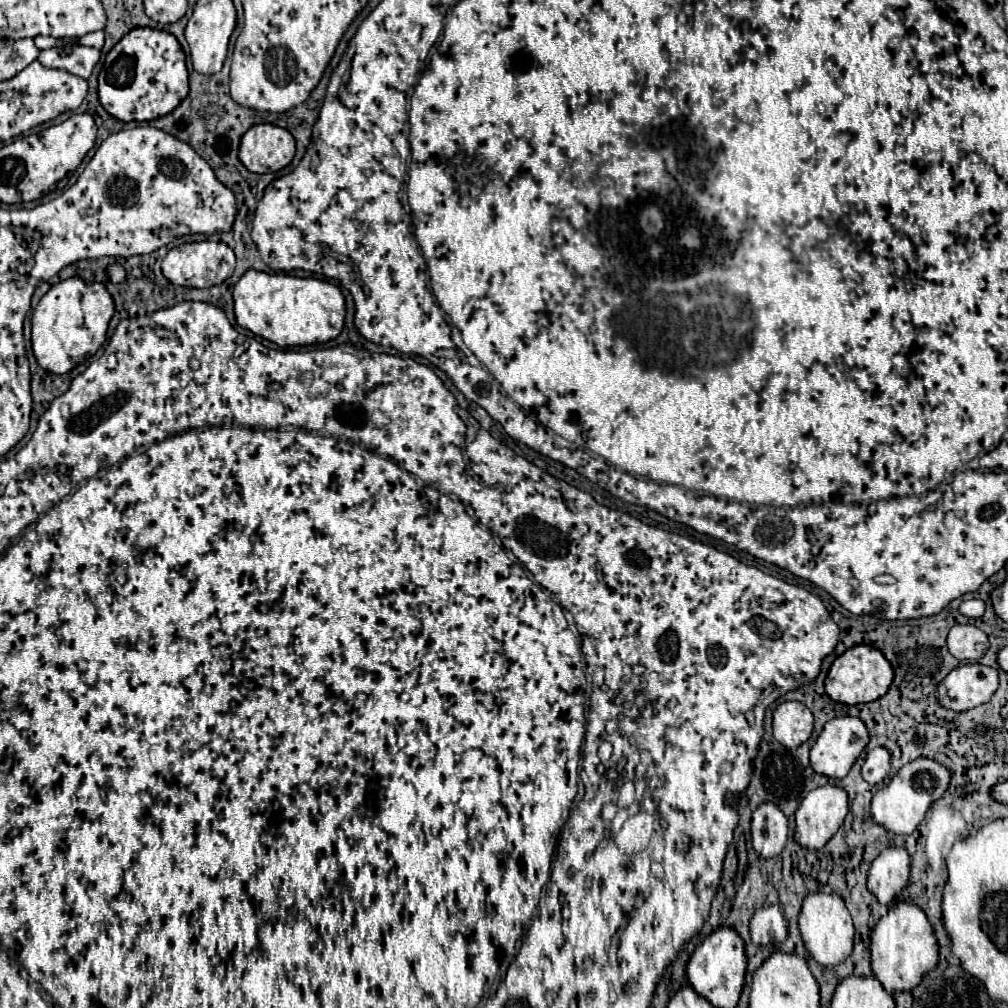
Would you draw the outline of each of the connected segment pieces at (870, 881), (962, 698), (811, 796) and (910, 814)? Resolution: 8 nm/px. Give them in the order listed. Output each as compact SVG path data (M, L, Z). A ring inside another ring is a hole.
M887 847L871 863L867 875L867 889L881 905L889 905L909 879L909 855L901 847Z
M979 663L959 665L939 683L937 701L951 711L967 711L987 703L997 685L997 669Z
M835 785L809 791L795 811L795 843L821 849L841 827L847 809L847 793Z
M919 757L919 759L903 765L897 771L897 775L875 793L875 797L871 801L871 809L869 809L871 819L889 833L911 835L917 829L917 825L923 821L929 805L945 793L947 781L949 781L949 771L943 765L939 765L927 757Z

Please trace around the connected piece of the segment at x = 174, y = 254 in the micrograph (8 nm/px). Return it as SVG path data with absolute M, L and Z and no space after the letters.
M205 239L205 241L199 241L199 243L183 243L183 245L171 249L165 255L161 267L163 267L163 275L171 283L181 285L181 287L199 287L199 289L205 289L205 287L219 285L227 277L233 275L233 269L235 269L235 253L223 241Z

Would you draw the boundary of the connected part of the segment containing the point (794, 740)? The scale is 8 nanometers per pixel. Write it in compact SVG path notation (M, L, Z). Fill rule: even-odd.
M783 701L773 713L773 737L787 749L795 749L811 737L813 715L799 701Z

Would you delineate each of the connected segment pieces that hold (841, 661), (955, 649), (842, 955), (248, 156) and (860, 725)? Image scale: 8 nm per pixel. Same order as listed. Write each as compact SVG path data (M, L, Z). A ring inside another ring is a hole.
M855 645L833 661L825 679L825 691L837 703L857 705L857 703L869 703L883 697L891 681L893 681L893 669L889 661L883 657L883 653L873 649L871 645Z
M955 625L947 637L949 653L959 661L975 661L983 657L989 647L987 635L975 625Z
M809 893L799 913L799 931L807 953L823 967L839 965L853 951L853 923L843 899L835 893Z
M271 123L253 125L239 145L239 161L251 173L275 173L291 163L295 155L295 139L287 129Z
M849 715L835 717L835 719L831 719L831 721L825 723L821 735L817 737L817 741L813 743L813 747L809 751L811 769L815 769L815 773L825 775L829 779L843 779L849 773L849 769L855 763L855 759L865 749L867 741L869 741L869 735L867 735L865 723L861 719L849 717Z

